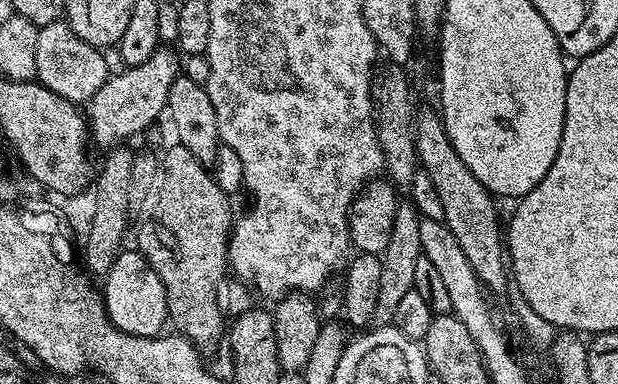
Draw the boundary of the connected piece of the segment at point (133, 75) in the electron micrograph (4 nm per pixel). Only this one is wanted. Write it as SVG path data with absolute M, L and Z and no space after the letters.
M161 46L150 54L146 62L133 68L125 67L124 72L109 75L106 83L93 94L86 104L88 131L93 145L109 150L116 145L131 141L131 136L144 132L159 116L165 115L170 86L174 86L176 77L181 75L182 60L171 47Z

